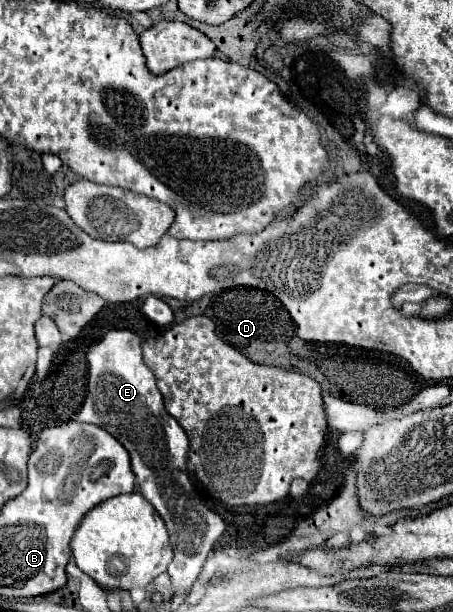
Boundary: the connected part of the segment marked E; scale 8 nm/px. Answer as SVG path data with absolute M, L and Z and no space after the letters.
M105 333L99 343L89 347L87 363L89 413L85 413L85 421L109 431L129 451L139 491L159 511L171 537L173 561L167 573L173 579L173 589L175 593L181 587L189 591L193 581L199 577L211 547L227 527L223 517L213 513L203 503L197 493L197 485L187 471L189 437L185 435L185 429L165 411L163 395L155 385L155 377L147 365L143 365L141 339L135 333Z

